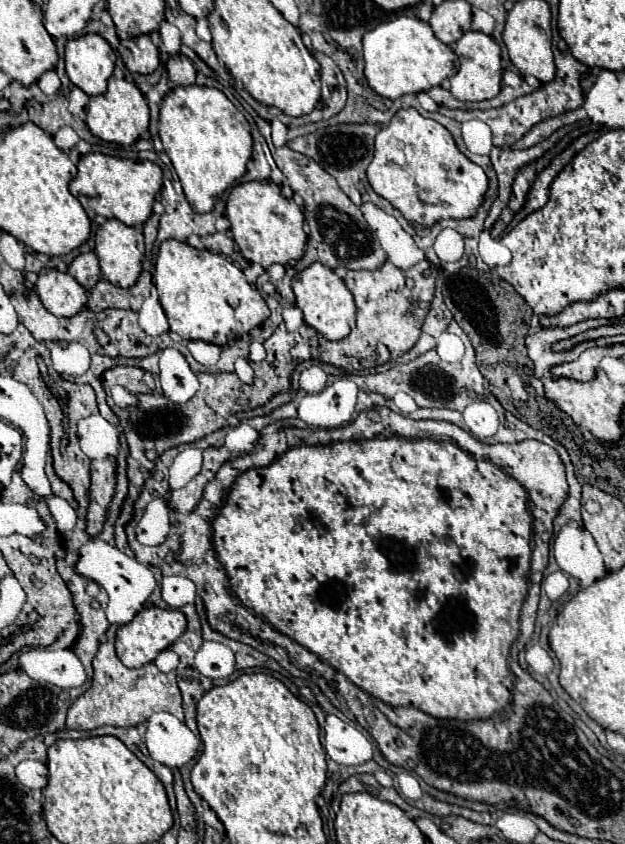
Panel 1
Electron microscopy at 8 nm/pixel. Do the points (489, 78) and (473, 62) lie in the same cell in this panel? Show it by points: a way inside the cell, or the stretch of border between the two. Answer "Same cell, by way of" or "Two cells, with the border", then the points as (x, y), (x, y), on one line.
Same cell, by way of (479, 73)

